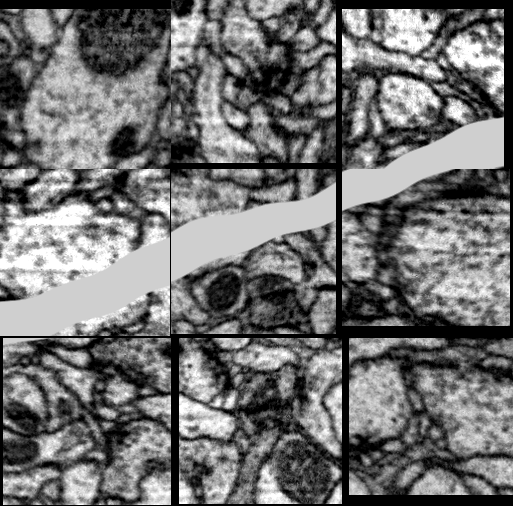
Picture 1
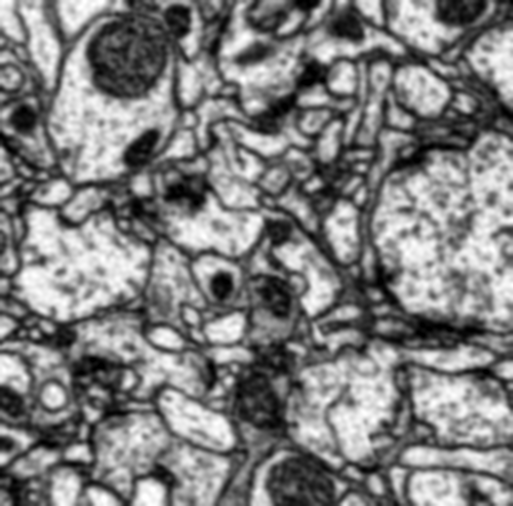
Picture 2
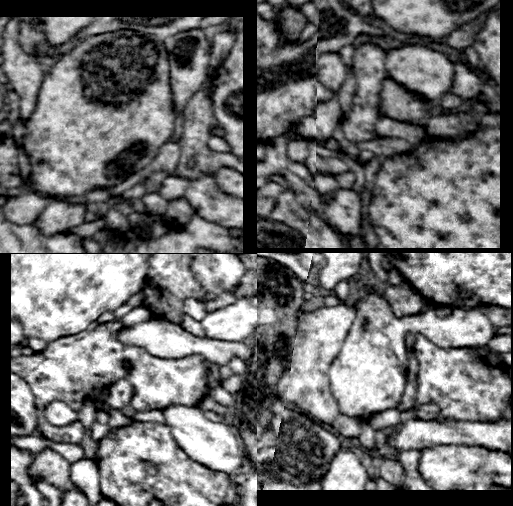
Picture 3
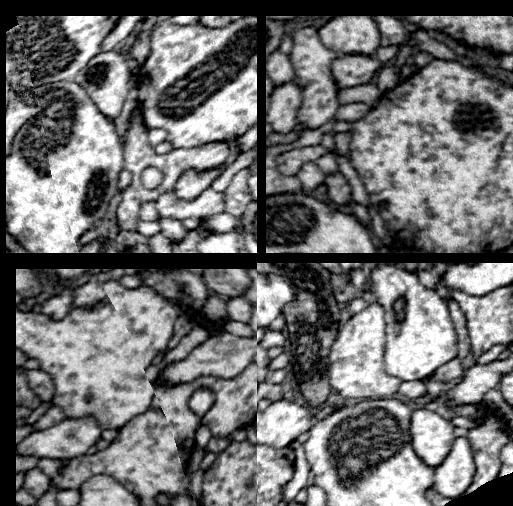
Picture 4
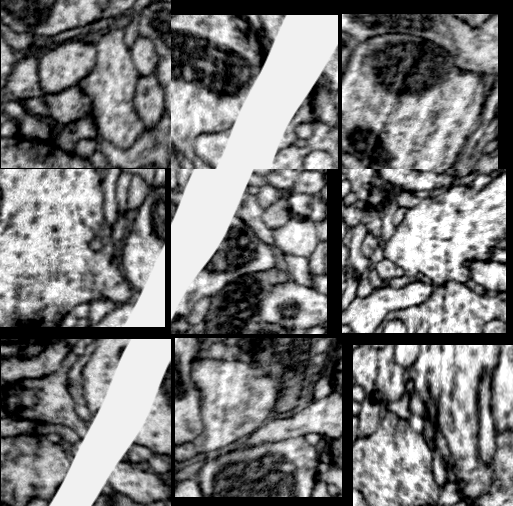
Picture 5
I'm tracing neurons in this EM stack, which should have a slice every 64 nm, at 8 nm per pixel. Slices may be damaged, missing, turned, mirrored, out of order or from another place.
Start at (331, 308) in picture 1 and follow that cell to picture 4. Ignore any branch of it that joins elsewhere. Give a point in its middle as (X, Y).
(298, 222)

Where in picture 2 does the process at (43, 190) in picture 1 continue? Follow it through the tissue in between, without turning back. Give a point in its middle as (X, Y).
(88, 200)

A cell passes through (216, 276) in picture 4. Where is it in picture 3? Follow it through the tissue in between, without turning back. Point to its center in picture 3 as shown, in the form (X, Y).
(218, 271)

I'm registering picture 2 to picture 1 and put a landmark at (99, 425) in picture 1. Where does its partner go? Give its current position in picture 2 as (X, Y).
(86, 417)

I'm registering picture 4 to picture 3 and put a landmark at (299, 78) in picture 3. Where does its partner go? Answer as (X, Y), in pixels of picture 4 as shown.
(240, 62)

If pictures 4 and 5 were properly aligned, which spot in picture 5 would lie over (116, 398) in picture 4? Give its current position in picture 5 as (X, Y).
(451, 265)

